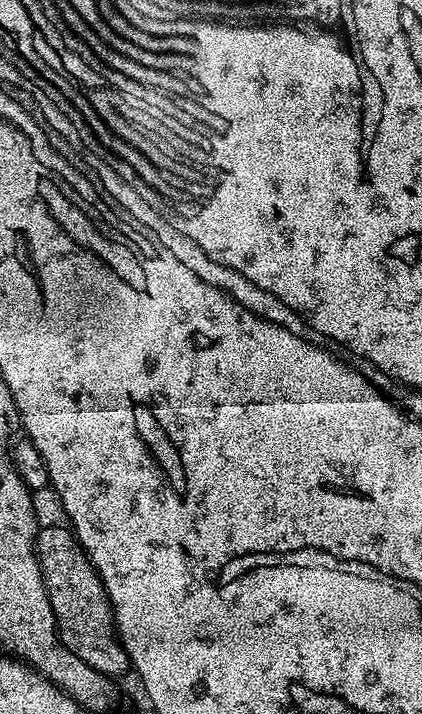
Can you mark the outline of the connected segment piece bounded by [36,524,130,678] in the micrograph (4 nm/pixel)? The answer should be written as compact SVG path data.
M52 524L49 528L41 527L36 533L36 558L40 562L50 606L54 610L56 631L60 634L60 643L68 647L74 654L78 654L78 658L82 658L82 662L86 662L86 666L90 666L95 672L100 672L109 678L117 678L116 676L122 675L124 671L127 673L130 665L126 650L118 639L114 609L111 602L108 601L102 578L96 573L95 566L84 552L84 547L76 541L76 533L72 531L71 527L63 527L59 528L58 525Z

